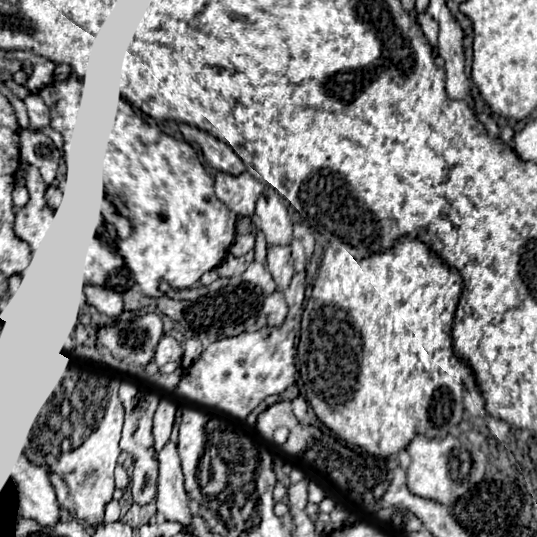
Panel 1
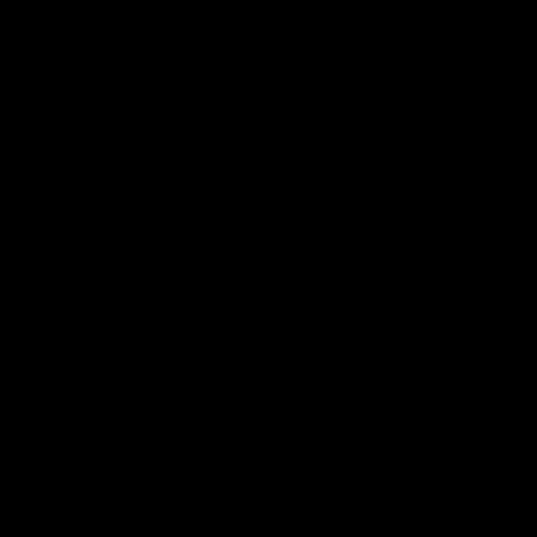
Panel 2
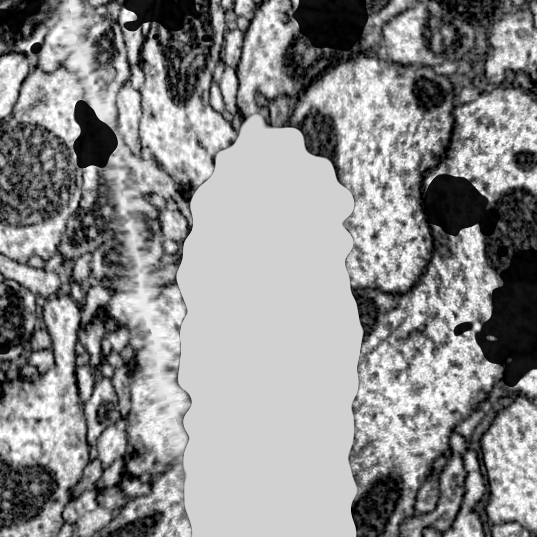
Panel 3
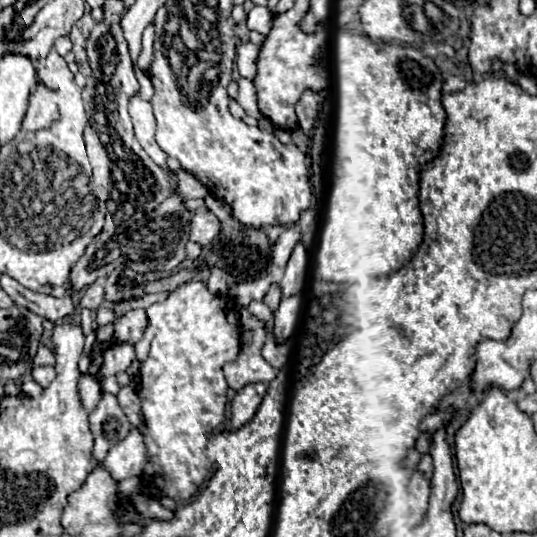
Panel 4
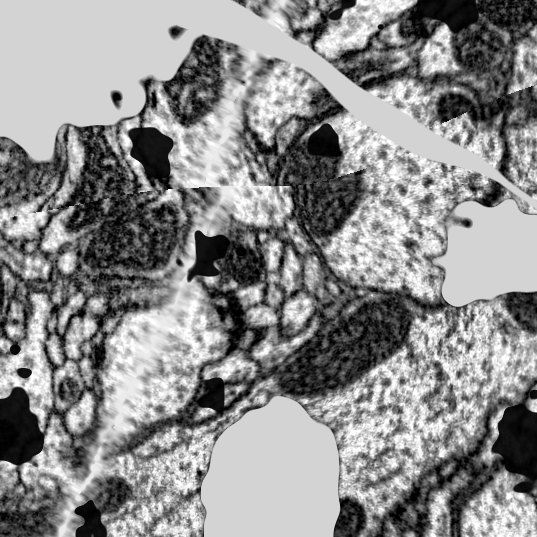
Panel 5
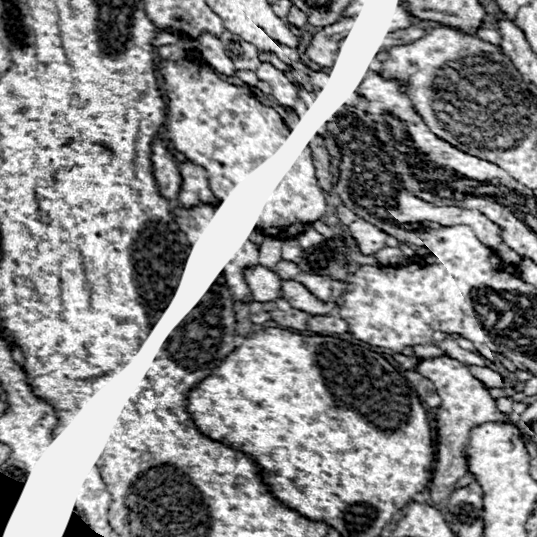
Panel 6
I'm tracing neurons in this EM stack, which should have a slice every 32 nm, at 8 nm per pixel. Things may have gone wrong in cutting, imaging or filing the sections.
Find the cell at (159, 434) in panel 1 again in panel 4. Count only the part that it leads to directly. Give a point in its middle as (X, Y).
(141, 111)

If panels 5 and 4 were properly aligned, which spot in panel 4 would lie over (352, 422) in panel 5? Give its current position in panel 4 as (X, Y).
(336, 409)

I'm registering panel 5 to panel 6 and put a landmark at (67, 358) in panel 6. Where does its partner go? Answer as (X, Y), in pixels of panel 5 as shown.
(431, 418)

